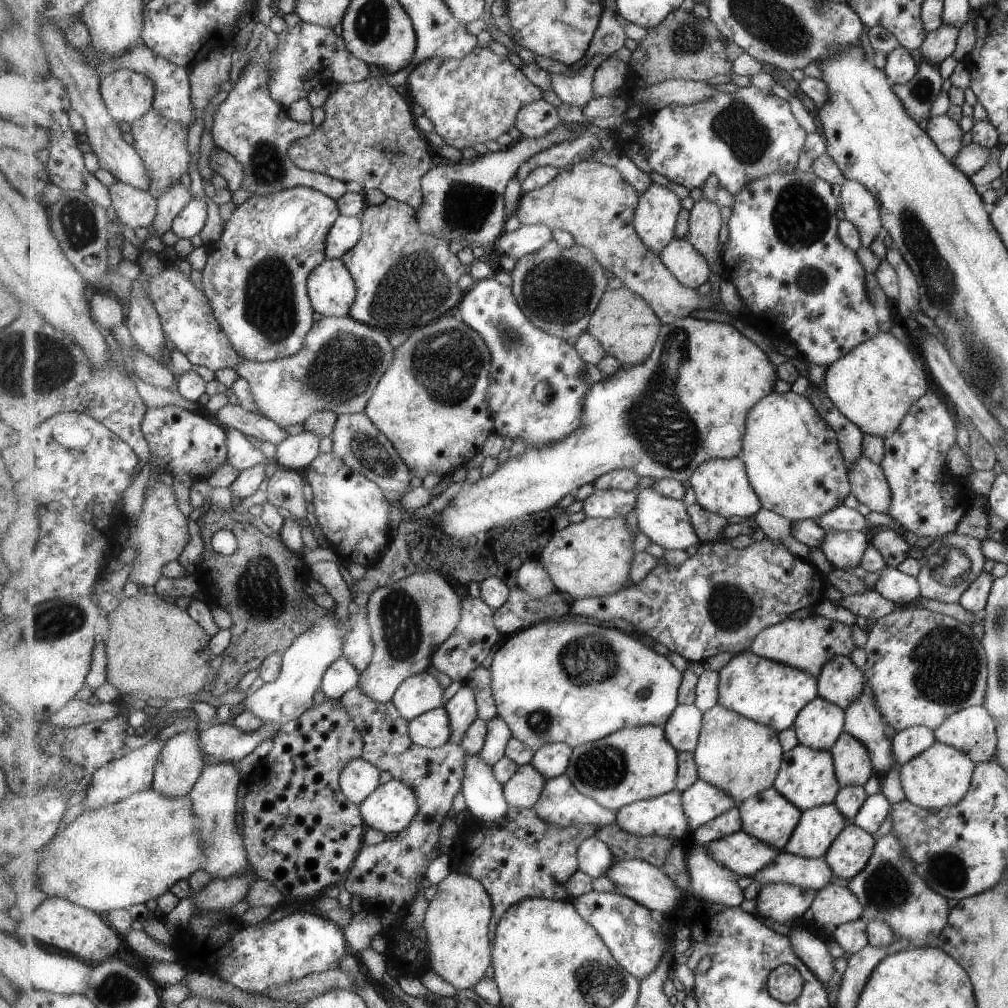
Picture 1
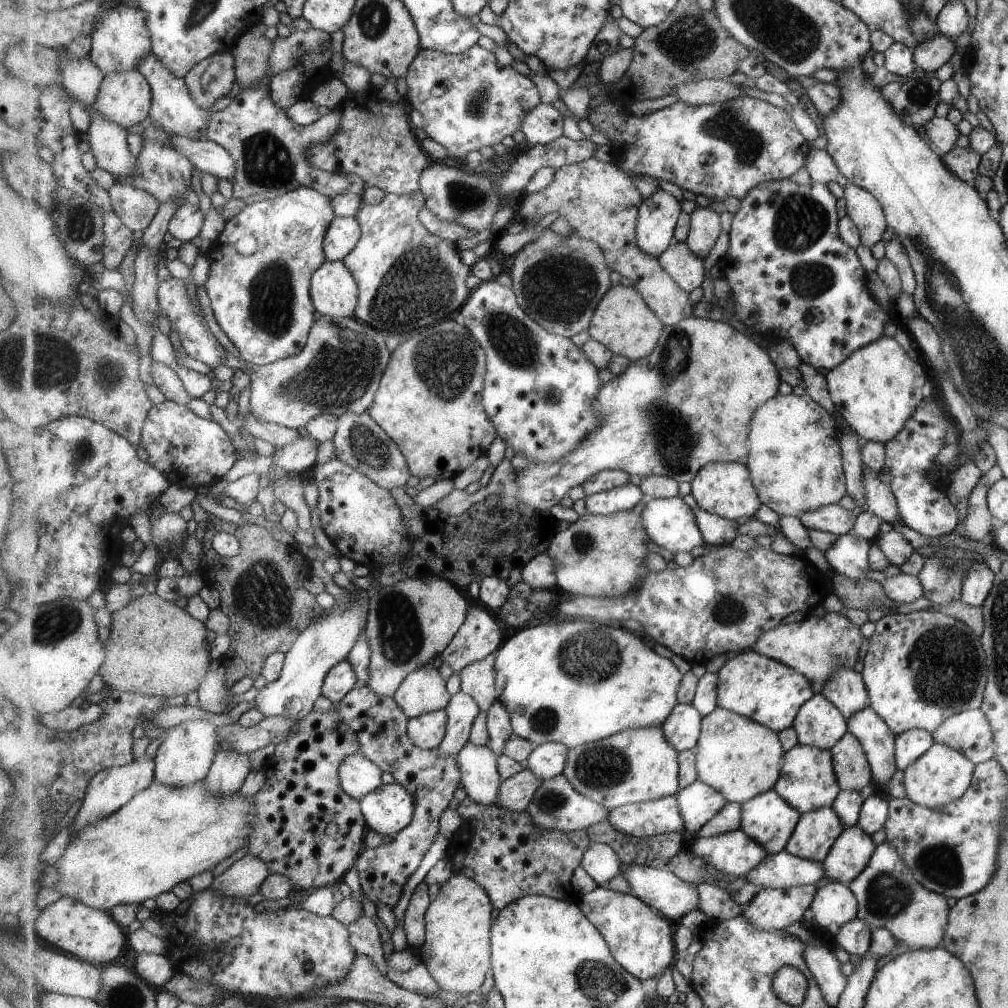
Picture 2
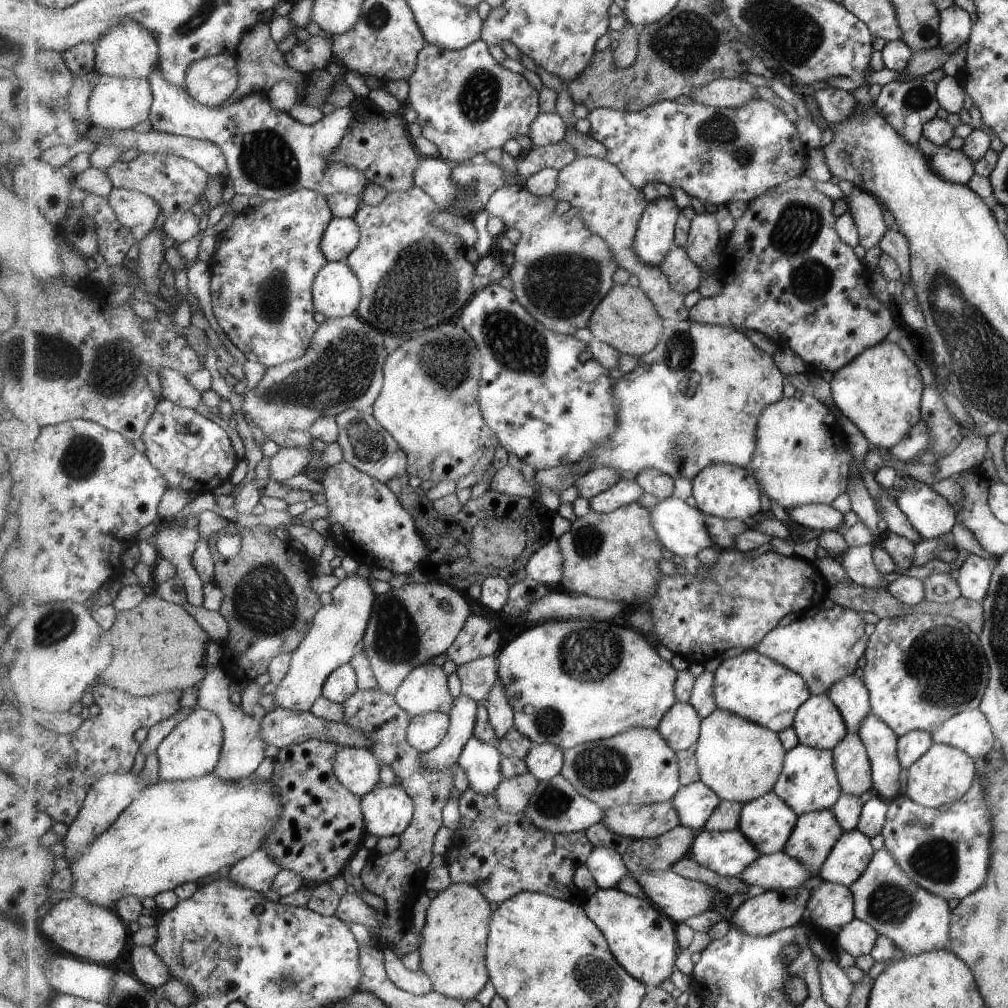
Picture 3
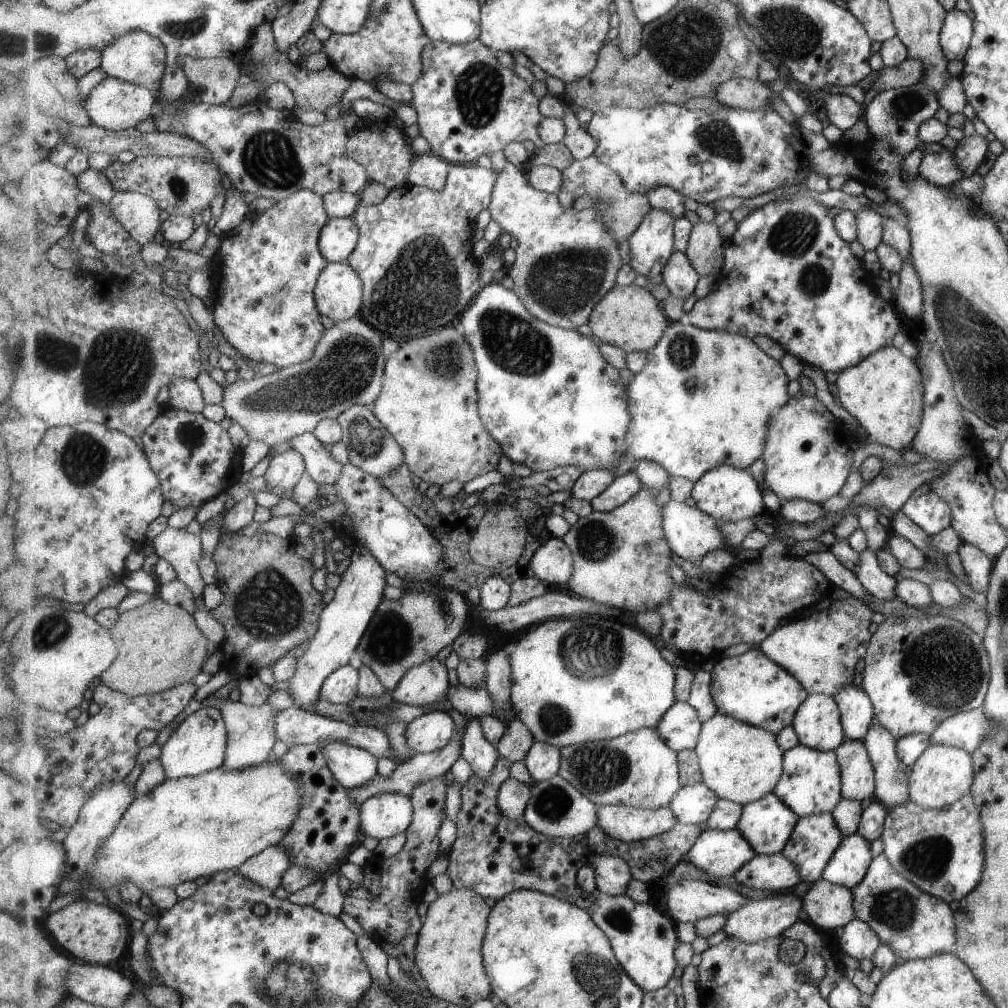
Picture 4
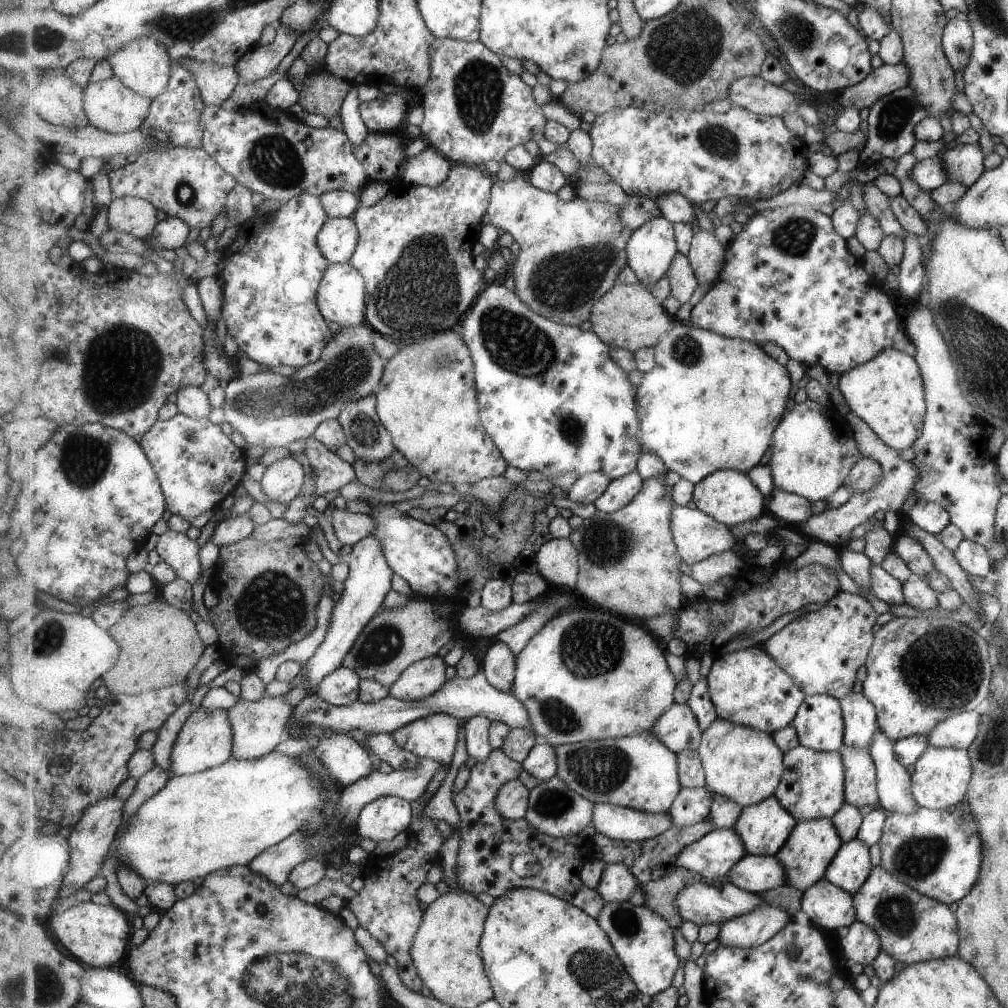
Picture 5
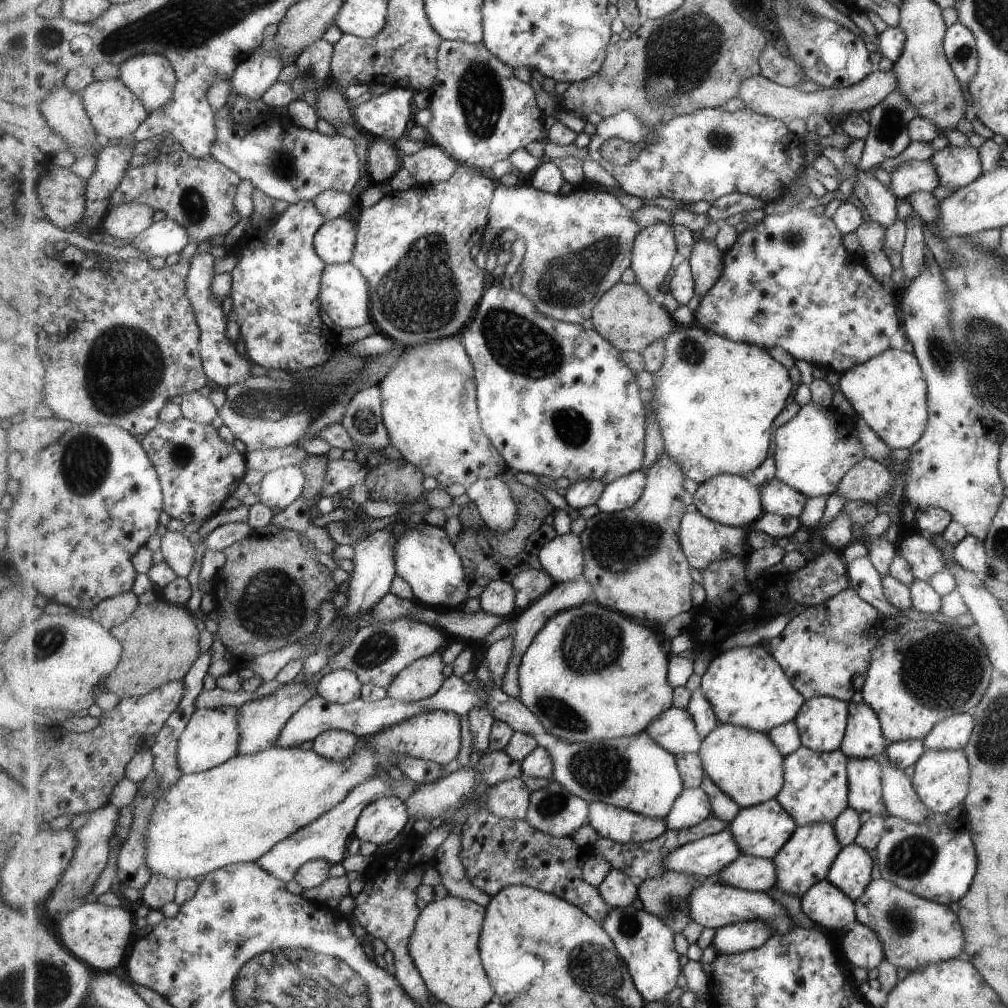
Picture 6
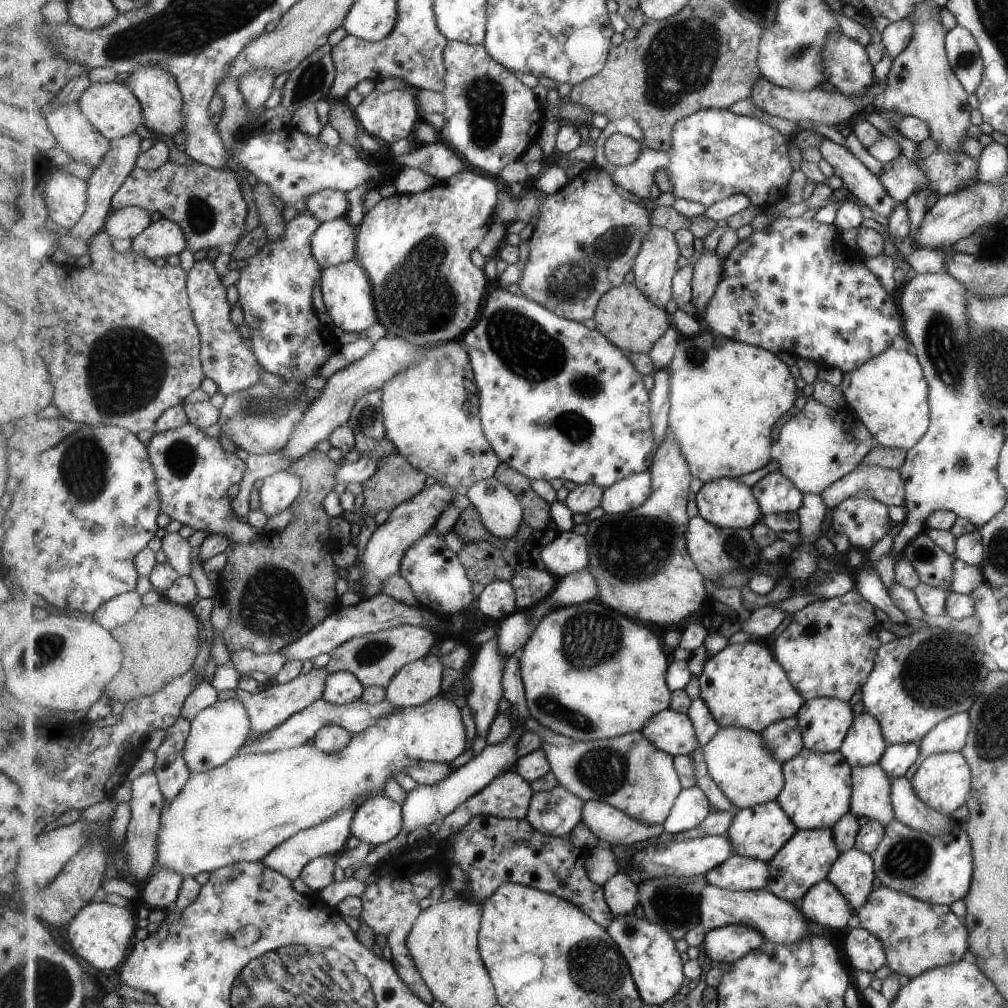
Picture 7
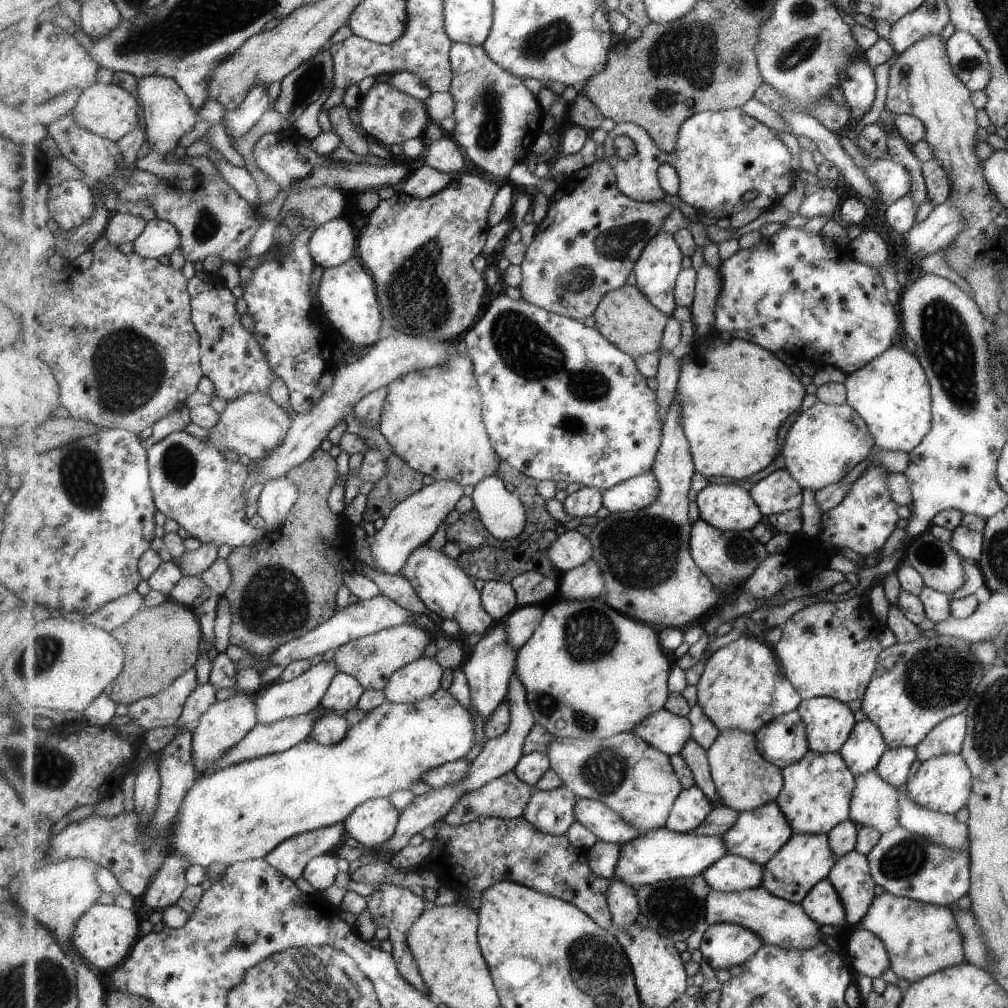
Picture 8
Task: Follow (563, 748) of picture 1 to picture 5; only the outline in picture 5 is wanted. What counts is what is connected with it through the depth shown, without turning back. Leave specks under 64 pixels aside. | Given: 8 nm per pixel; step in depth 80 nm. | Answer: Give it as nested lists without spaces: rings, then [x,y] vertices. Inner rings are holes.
[[[540,740],[528,757],[522,762],[524,769],[542,781],[548,781],[558,774],[558,756],[553,745]]]

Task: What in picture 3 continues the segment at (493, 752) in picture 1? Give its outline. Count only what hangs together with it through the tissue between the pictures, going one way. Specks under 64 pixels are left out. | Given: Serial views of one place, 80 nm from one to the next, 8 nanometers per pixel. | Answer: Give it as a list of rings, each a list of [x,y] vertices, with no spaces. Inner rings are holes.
[[[499,674],[485,703],[490,712],[490,720],[501,740],[514,727],[515,715]]]

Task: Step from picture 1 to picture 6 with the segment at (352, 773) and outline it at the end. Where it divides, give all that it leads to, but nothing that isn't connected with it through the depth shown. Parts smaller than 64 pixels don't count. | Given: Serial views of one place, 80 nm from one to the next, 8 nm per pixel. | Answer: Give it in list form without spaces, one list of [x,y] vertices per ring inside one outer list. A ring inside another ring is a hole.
[[[328,730],[313,741],[313,748],[325,758],[342,761],[355,754],[358,747],[358,736],[344,730]]]

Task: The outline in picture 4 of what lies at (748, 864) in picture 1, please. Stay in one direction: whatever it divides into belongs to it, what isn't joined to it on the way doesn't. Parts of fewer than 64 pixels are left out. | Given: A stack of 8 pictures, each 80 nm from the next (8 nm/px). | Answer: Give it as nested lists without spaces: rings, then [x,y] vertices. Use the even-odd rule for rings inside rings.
[[[705,827],[684,860],[714,877],[723,878],[734,875],[755,855],[756,850],[739,829],[720,831]]]

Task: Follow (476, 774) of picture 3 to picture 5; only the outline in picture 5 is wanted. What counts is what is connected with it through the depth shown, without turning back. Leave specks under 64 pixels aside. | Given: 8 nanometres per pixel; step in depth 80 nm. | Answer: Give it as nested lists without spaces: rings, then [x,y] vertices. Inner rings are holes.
[[[479,715],[466,720],[464,738],[467,753],[477,762],[484,761],[494,751],[490,743],[491,723],[487,717]]]

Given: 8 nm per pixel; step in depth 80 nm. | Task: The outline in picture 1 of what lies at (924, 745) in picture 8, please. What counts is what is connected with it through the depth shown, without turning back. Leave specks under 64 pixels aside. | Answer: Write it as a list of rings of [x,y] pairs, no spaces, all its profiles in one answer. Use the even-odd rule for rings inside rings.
[[[981,705],[954,712],[932,731],[936,742],[966,753],[976,763],[995,756],[996,724],[988,710]]]

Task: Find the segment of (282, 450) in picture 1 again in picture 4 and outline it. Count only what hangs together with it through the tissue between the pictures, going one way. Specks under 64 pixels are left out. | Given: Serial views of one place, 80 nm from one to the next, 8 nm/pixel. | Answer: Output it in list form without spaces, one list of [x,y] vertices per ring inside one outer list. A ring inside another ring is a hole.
[[[291,448],[271,458],[262,478],[262,487],[277,496],[281,492],[292,491],[297,482],[303,478],[305,471],[307,471],[305,457]]]

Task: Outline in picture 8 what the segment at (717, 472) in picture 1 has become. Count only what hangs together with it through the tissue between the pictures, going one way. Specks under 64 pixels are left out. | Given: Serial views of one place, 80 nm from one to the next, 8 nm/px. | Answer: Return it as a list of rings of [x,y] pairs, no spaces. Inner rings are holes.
[[[708,483],[695,501],[700,518],[722,531],[751,531],[763,520],[753,495],[737,484]]]

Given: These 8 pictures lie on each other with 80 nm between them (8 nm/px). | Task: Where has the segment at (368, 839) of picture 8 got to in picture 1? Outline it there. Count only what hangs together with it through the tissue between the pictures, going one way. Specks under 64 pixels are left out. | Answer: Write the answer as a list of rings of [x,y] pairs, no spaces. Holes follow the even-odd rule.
[[[392,778],[388,783],[380,784],[380,787],[360,804],[367,827],[379,829],[385,834],[404,831],[414,821],[419,807],[416,792],[399,778]]]

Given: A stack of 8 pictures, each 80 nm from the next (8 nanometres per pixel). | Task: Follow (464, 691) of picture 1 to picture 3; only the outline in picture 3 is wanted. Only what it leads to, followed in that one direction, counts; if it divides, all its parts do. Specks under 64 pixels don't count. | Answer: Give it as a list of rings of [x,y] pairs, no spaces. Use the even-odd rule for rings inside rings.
[[[461,694],[455,698],[448,735],[432,751],[424,753],[420,762],[425,768],[433,770],[449,769],[458,762],[462,750],[474,735],[478,717],[478,702]]]

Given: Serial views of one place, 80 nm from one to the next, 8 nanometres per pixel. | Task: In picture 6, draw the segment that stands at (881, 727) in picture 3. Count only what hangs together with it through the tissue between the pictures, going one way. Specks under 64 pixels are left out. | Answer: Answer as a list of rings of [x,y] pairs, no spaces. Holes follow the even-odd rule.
[[[884,752],[873,759],[877,760],[882,768],[882,796],[888,814],[917,825],[925,823],[930,810],[916,795],[916,789],[912,787],[911,781],[905,776],[903,771],[889,764]]]

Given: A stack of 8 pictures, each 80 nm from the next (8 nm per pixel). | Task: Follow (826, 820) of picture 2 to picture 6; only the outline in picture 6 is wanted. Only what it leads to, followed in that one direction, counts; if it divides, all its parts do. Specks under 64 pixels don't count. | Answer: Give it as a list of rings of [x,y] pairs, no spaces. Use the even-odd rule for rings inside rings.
[[[832,823],[798,826],[792,838],[774,858],[778,868],[778,882],[775,888],[802,898],[814,884],[828,878],[829,867],[836,860],[840,850],[840,841],[837,840]]]

